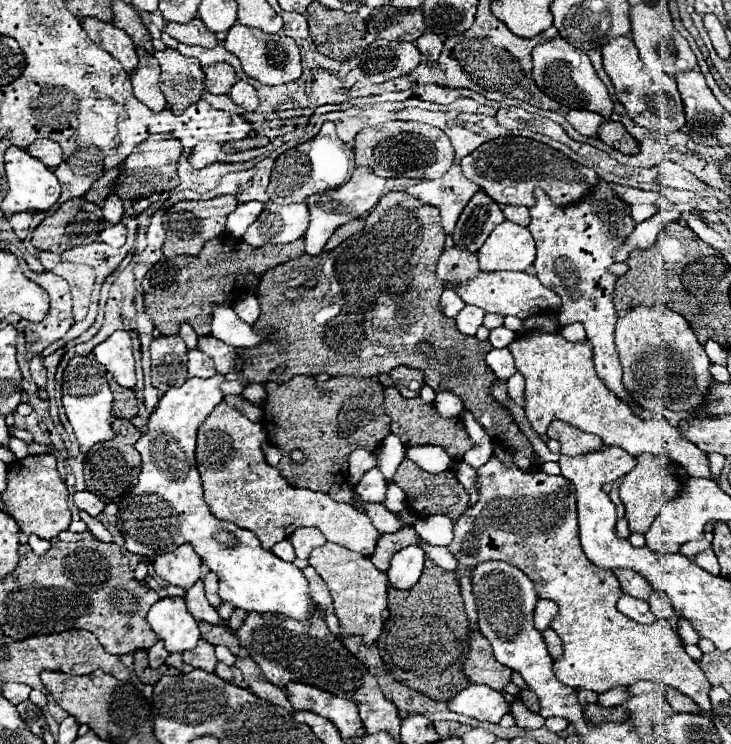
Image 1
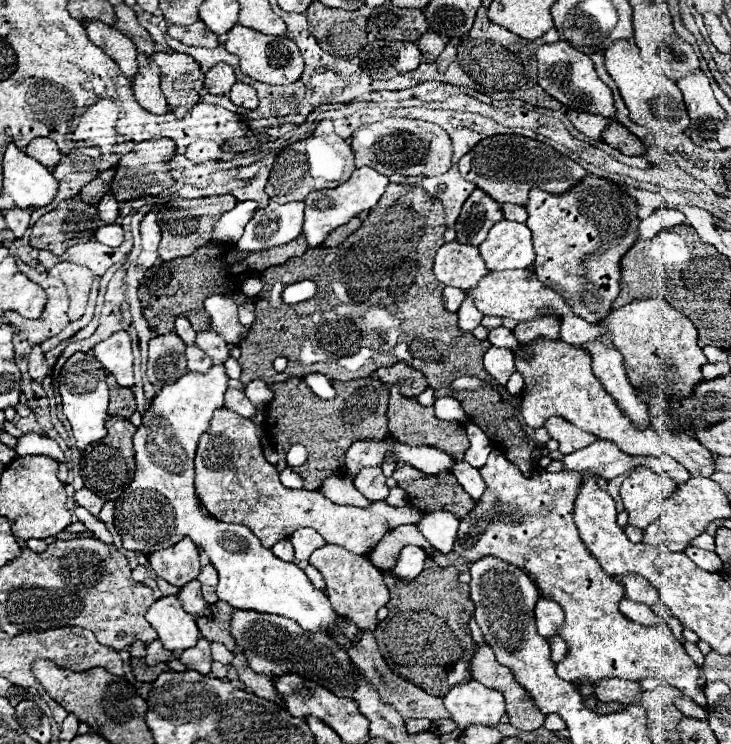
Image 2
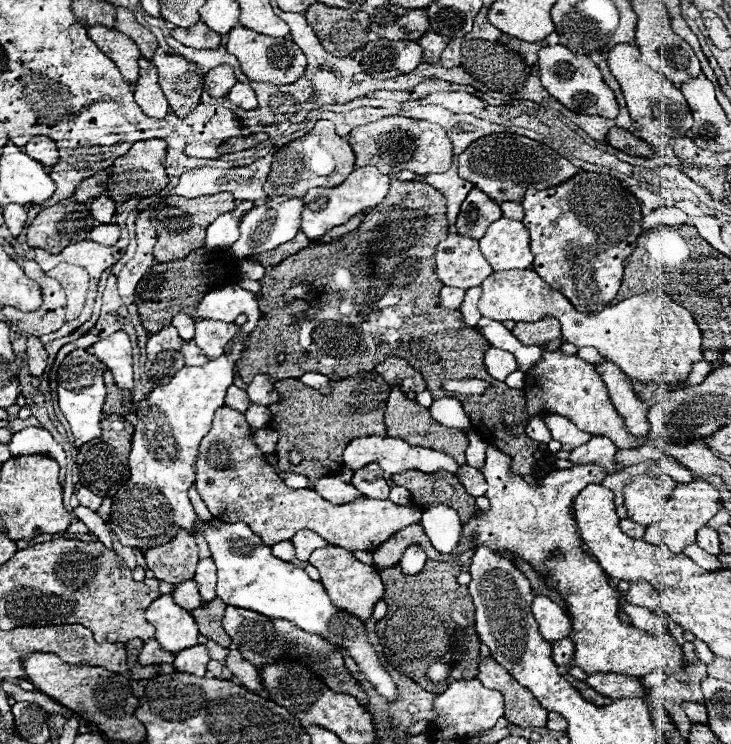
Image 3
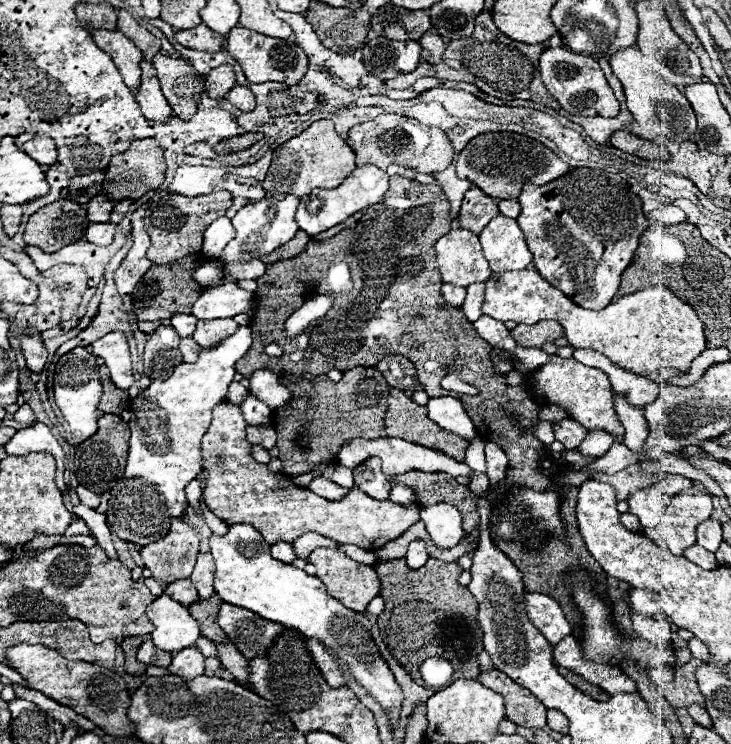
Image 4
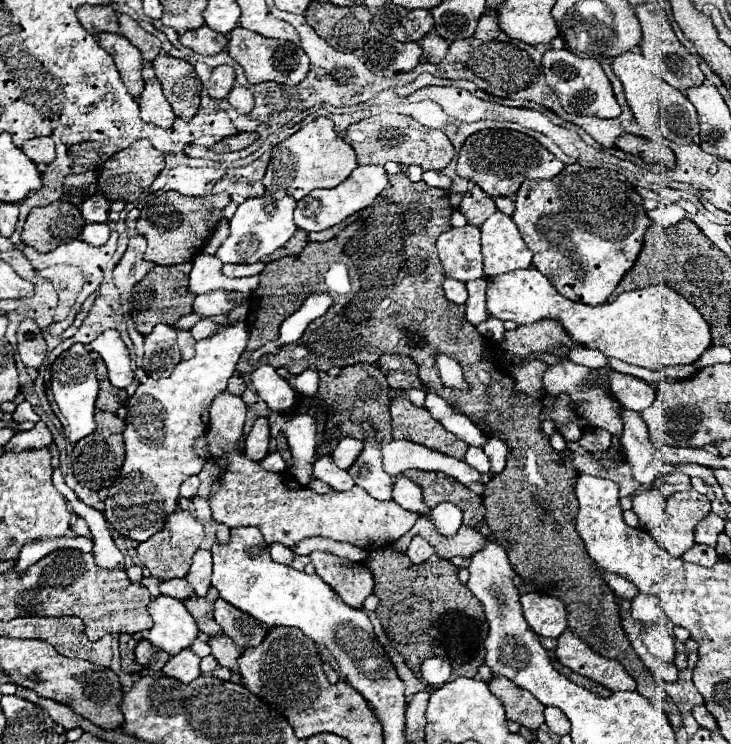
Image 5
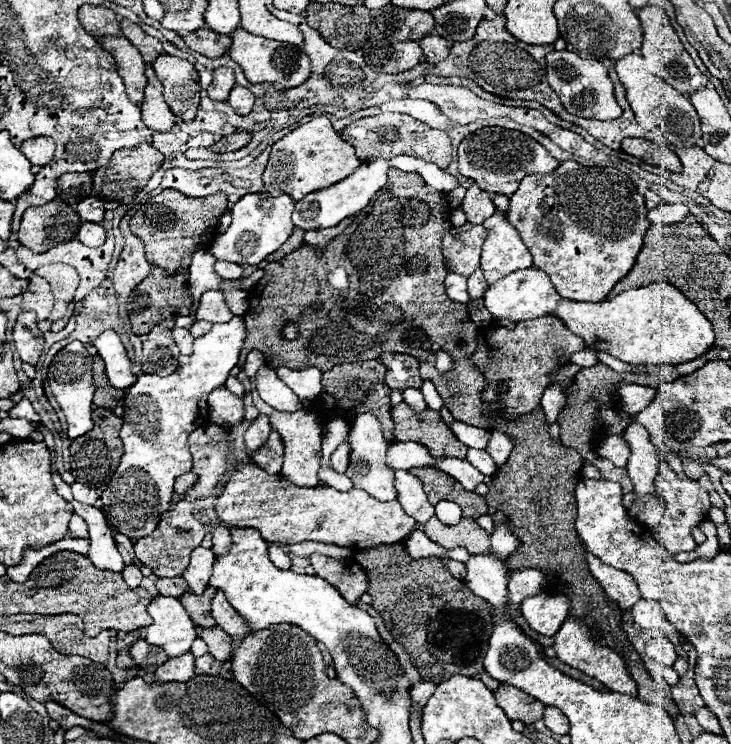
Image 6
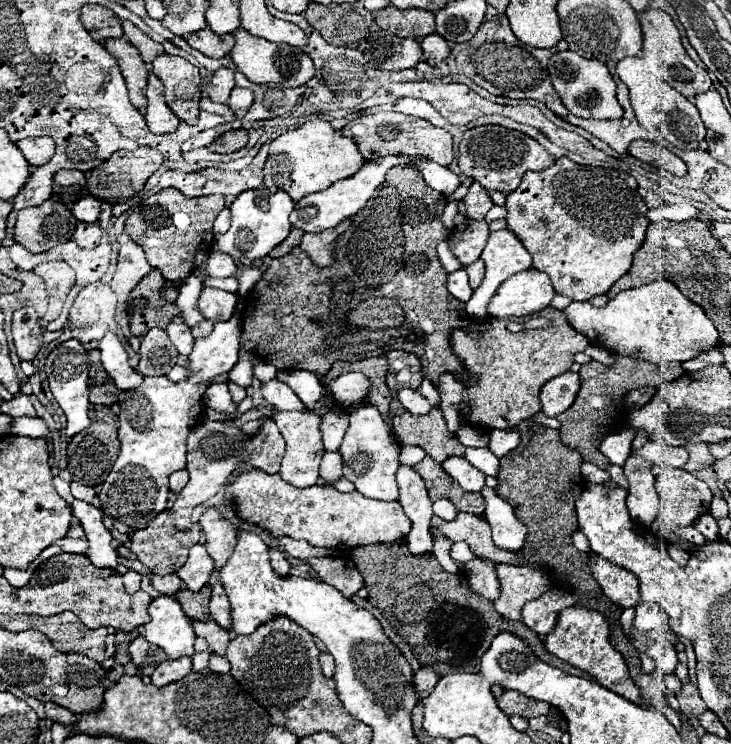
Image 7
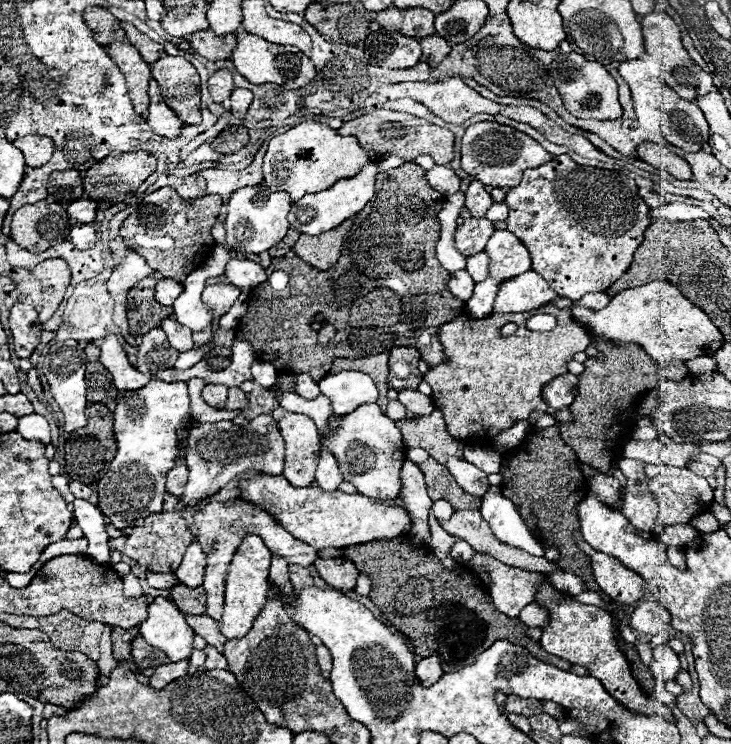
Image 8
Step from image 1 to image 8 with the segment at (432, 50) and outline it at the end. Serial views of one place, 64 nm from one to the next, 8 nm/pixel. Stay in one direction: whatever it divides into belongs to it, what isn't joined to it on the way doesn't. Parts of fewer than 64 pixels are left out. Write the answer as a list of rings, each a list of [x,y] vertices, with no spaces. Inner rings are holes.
[[[436,34],[422,38],[420,44],[422,44],[422,62],[426,62],[432,68],[436,68],[450,54],[448,42]]]

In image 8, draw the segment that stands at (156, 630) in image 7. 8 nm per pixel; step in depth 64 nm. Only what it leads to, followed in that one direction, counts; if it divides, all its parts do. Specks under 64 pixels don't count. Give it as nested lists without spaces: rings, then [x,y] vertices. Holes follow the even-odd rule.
[[[164,596],[148,604],[148,620],[140,624],[140,634],[150,646],[166,652],[172,662],[186,660],[192,654],[194,630],[186,624],[182,610]]]

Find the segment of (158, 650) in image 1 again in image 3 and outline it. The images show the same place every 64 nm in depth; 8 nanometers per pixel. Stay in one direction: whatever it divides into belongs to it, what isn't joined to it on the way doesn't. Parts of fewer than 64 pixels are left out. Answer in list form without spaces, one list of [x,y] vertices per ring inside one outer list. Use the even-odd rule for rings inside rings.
[[[152,638],[152,640],[146,640],[140,656],[138,656],[140,664],[144,666],[150,666],[150,664],[170,664],[174,660],[174,654],[172,652],[166,652],[160,648],[160,644]]]

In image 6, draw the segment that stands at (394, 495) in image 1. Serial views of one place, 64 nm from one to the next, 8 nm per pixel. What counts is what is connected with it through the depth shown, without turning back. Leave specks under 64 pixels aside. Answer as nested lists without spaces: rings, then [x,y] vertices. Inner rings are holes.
[[[398,470],[396,472],[396,492],[398,492],[398,502],[402,508],[416,518],[418,524],[424,524],[432,518],[434,506],[428,502],[422,482],[412,476],[408,470]]]

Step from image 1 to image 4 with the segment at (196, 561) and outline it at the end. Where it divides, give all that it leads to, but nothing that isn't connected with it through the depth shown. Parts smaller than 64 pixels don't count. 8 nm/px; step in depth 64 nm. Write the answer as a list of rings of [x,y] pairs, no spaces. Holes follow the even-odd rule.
[[[172,520],[170,532],[162,540],[144,546],[140,556],[152,578],[164,584],[190,578],[198,556],[198,532],[184,520]]]

